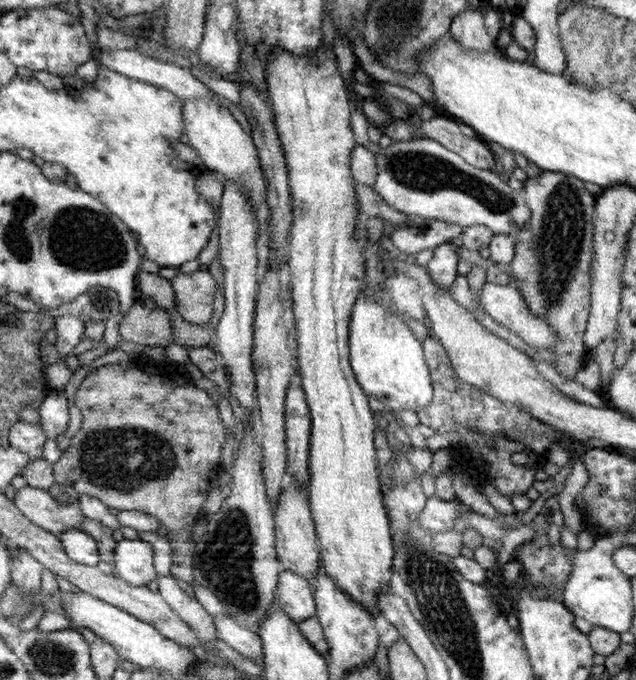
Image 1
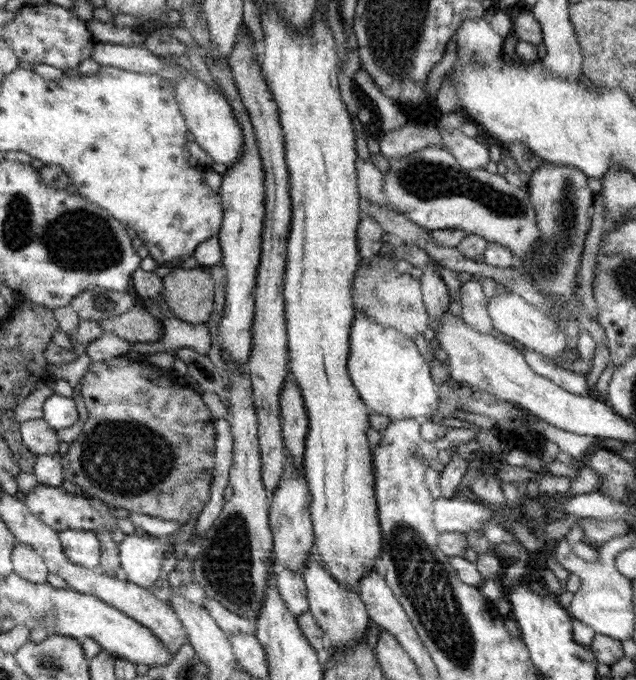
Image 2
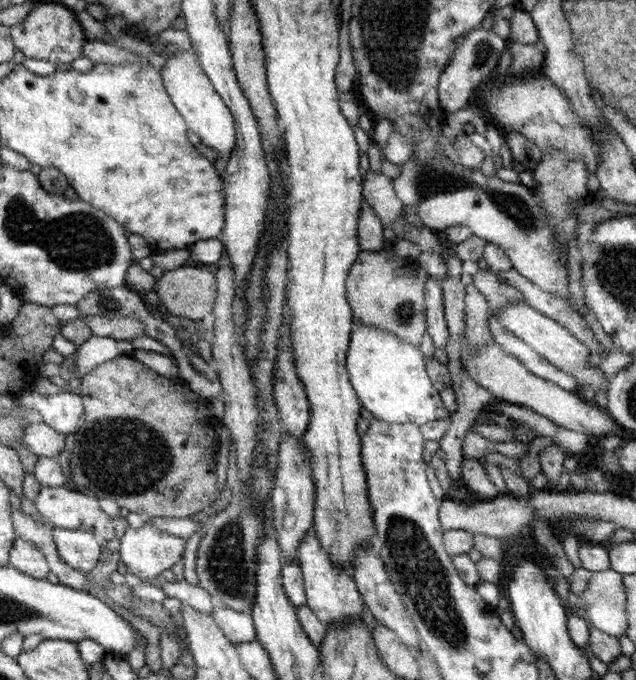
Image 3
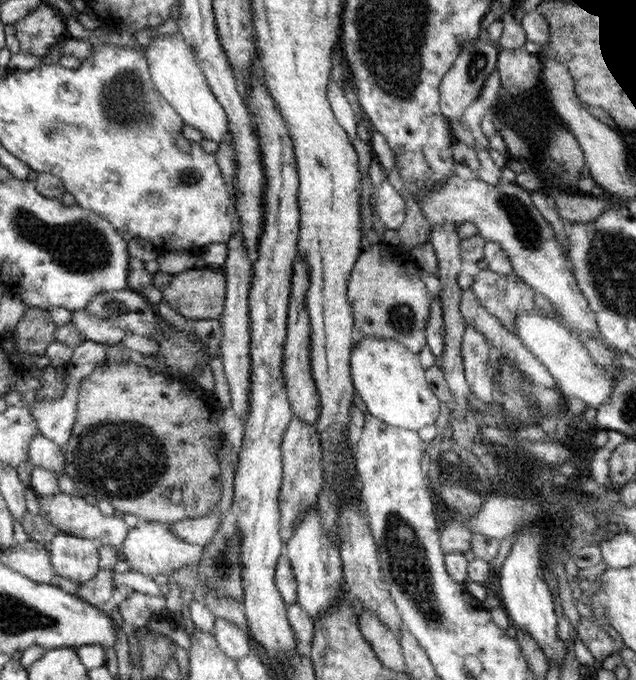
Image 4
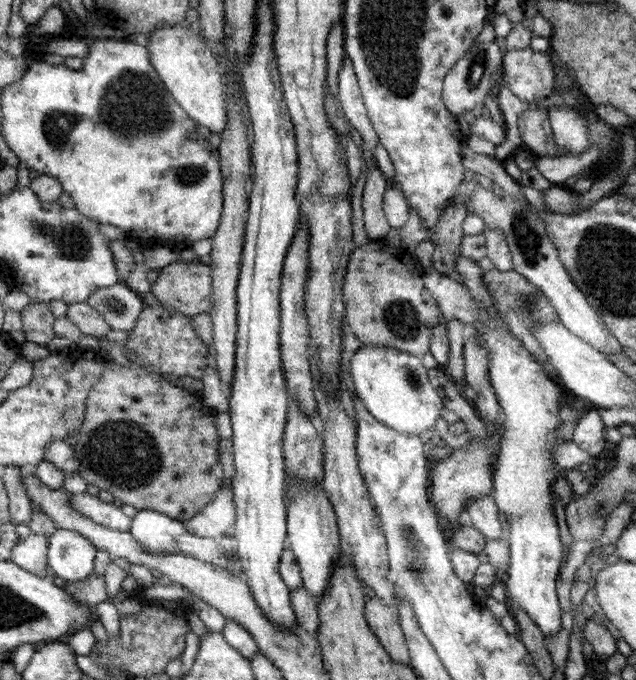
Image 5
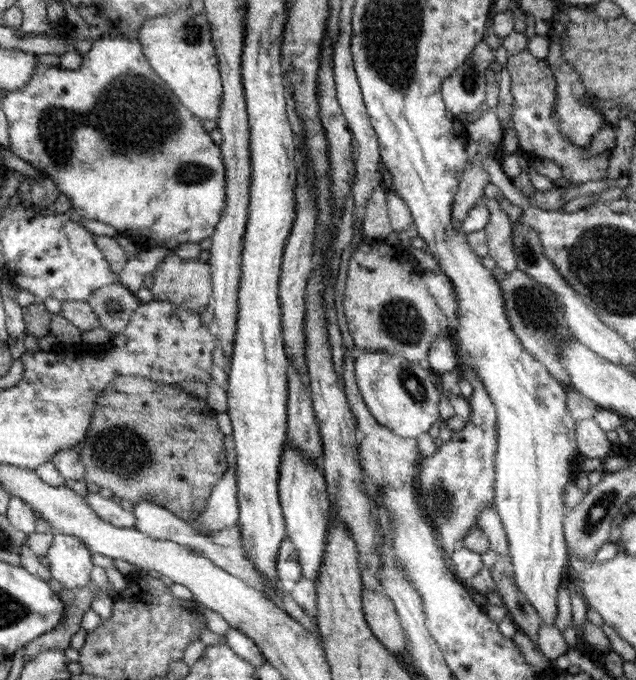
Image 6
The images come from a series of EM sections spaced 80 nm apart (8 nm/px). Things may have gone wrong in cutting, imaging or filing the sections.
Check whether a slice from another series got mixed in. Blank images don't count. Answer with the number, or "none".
none

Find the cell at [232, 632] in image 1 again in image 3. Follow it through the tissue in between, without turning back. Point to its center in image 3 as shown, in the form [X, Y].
[257, 661]

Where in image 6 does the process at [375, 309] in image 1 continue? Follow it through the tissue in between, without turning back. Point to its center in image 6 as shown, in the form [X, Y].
[397, 391]

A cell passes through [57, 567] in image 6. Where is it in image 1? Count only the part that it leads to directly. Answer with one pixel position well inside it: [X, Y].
[83, 548]

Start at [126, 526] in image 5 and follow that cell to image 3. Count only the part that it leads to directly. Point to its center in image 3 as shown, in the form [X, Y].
[65, 507]

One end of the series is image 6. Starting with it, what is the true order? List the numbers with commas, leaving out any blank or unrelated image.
6, 5, 4, 3, 2, 1

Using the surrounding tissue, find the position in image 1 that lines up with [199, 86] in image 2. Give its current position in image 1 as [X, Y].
[197, 92]

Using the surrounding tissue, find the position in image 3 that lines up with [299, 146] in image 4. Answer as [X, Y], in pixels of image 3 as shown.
[299, 145]

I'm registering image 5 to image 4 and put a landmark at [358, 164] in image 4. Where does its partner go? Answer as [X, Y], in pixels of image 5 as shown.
[357, 161]

